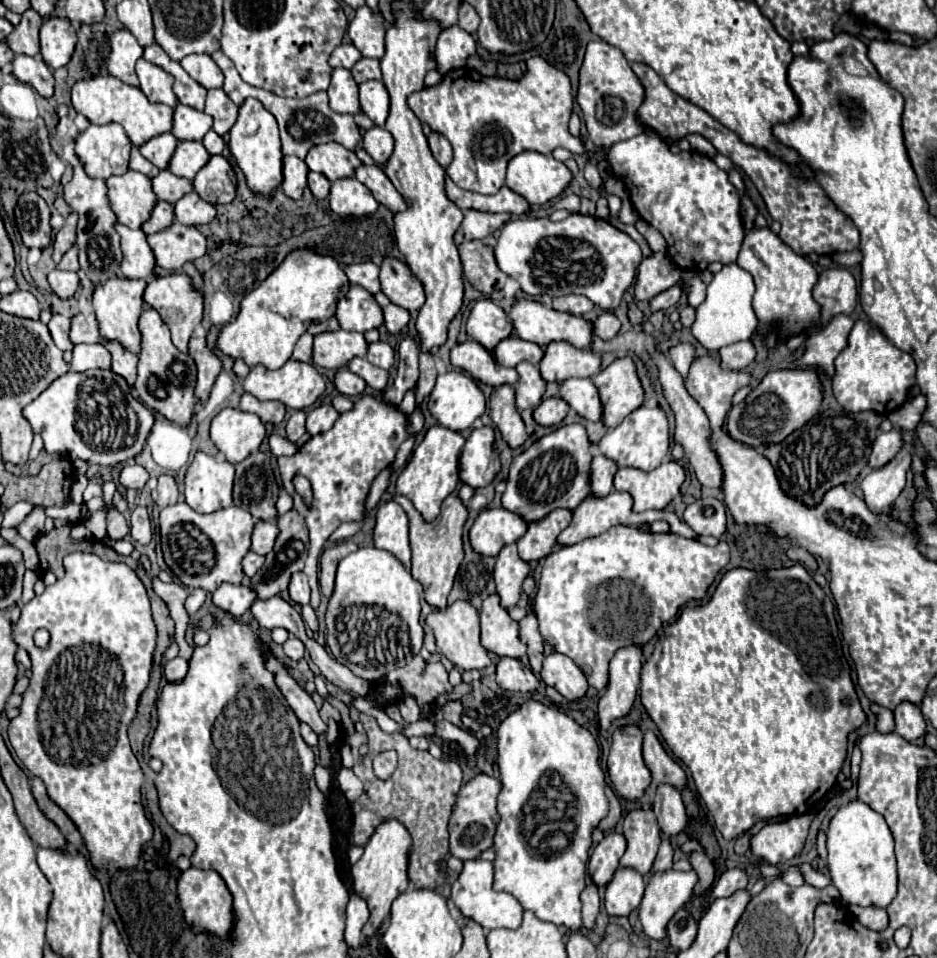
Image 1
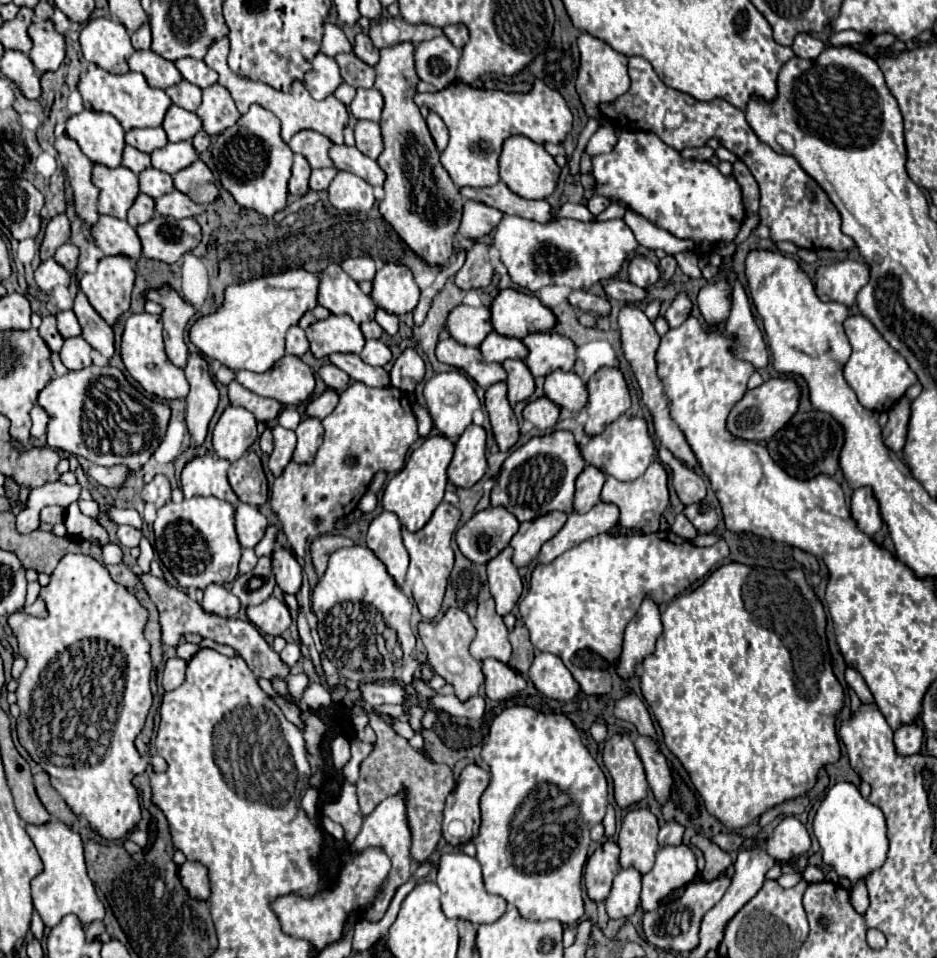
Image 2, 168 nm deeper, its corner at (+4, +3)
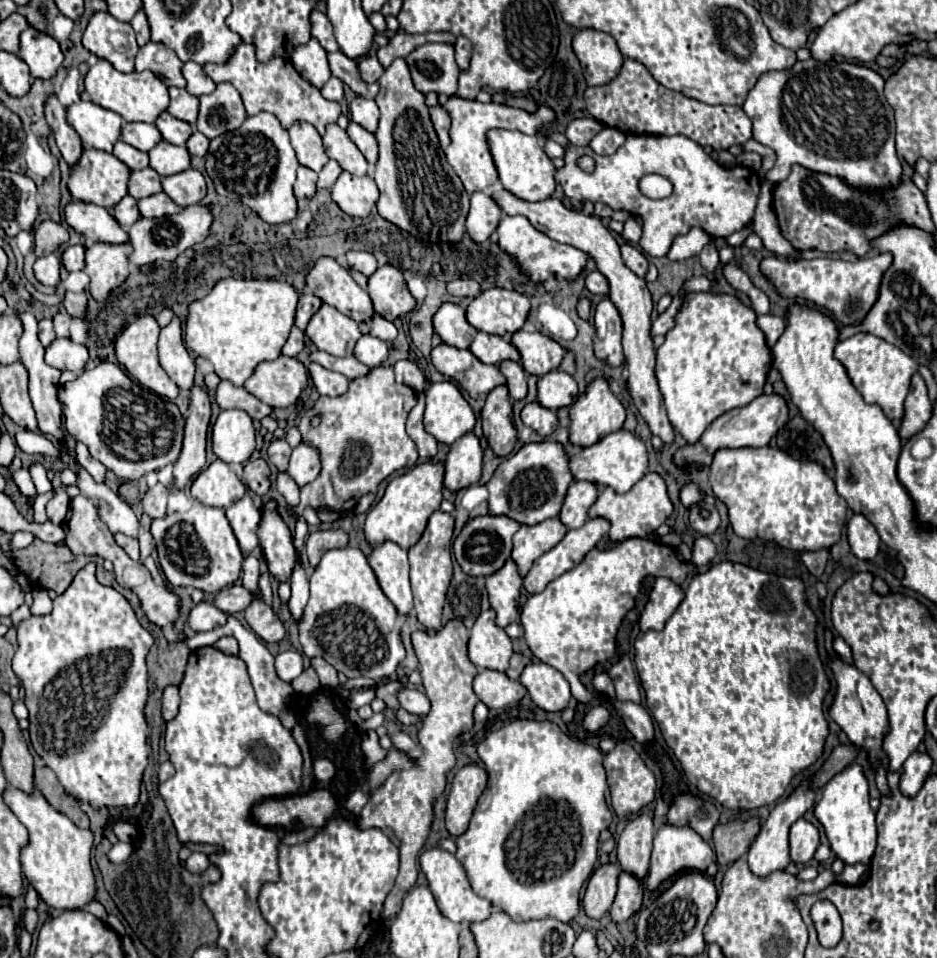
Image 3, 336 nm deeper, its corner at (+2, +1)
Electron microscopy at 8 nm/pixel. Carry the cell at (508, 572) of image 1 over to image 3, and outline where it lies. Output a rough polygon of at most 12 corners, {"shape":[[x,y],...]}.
{"shape":[[509,558],[487,576],[497,626],[519,620],[523,578]]}

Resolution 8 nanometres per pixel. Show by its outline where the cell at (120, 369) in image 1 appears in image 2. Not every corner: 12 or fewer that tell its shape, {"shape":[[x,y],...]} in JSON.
{"shape":[[79,290],[73,312],[81,336],[105,358],[115,352],[111,326]]}

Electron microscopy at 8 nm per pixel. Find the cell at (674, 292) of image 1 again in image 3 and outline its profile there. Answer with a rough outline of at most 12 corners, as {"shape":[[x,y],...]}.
{"shape":[[589,272],[585,282],[593,296],[607,296],[609,282],[601,272]]}

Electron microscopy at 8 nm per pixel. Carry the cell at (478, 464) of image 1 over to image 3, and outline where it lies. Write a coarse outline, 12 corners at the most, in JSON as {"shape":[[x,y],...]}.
{"shape":[[473,432],[445,460],[445,488],[477,484],[483,448]]}

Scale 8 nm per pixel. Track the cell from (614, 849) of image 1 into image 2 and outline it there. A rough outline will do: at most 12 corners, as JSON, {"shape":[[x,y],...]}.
{"shape":[[607,840],[589,856],[585,888],[593,902],[609,896],[619,846]]}

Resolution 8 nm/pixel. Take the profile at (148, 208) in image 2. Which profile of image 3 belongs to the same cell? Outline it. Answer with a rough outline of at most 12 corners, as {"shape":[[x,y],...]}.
{"shape":[[125,196],[115,208],[113,216],[123,230],[141,218],[137,200]]}

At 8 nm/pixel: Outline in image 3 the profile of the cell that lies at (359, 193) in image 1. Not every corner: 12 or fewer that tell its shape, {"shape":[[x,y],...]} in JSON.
{"shape":[[341,172],[331,198],[345,214],[365,218],[379,190],[371,176]]}

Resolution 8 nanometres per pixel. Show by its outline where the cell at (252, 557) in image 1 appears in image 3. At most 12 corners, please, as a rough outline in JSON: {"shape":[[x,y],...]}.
{"shape":[[247,556],[243,562],[243,586],[257,590],[259,560]]}

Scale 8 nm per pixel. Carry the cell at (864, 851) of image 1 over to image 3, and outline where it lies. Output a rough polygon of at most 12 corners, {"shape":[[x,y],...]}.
{"shape":[[861,766],[823,788],[815,806],[831,850],[845,864],[869,864],[875,812]]}

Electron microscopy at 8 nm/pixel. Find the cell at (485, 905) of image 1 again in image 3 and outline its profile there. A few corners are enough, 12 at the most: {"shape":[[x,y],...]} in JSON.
{"shape":[[443,848],[421,854],[441,910],[483,922],[493,904],[473,892],[463,864]]}

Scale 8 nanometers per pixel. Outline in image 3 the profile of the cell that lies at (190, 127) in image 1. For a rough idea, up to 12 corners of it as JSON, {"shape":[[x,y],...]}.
{"shape":[[169,112],[155,120],[167,142],[183,144],[193,134],[189,122]]}

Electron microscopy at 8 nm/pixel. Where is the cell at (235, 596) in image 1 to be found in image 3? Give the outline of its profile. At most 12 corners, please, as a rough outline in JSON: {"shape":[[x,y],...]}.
{"shape":[[199,602],[189,614],[195,632],[213,630],[227,614],[213,602]]}

